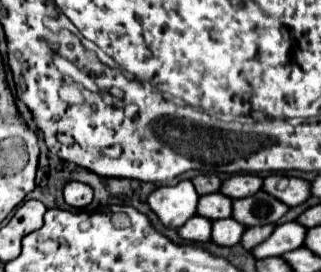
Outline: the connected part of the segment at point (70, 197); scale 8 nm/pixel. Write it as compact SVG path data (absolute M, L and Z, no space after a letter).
M68 182L64 188L64 202L72 208L86 208L92 202L92 188L82 182Z

